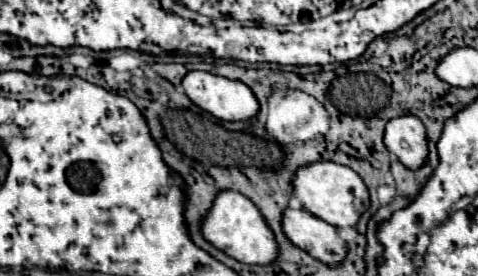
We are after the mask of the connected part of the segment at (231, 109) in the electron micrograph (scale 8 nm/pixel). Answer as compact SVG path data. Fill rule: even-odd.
M189 71L189 73L183 77L181 87L183 87L185 95L187 95L197 107L201 107L203 111L207 111L207 113L211 113L213 117L223 119L223 121L243 121L243 119L253 117L253 115L259 111L259 103L257 103L257 99L255 99L253 91L251 91L245 83L241 83L241 81L225 79L225 77L207 73L207 71Z

